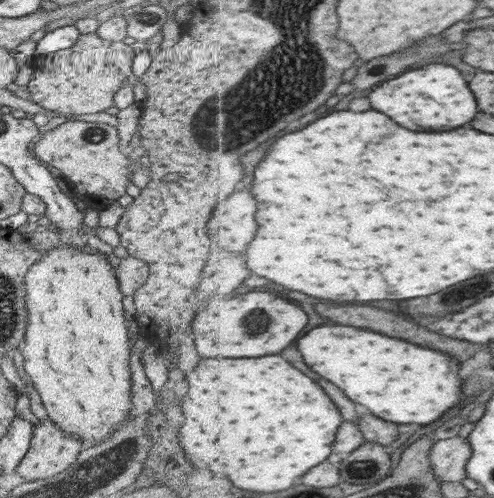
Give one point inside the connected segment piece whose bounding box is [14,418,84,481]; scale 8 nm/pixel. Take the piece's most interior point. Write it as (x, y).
(50, 451)

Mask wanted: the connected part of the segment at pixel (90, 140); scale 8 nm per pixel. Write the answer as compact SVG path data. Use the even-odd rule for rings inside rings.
M77 120L63 122L38 136L34 141L32 150L40 161L57 168L61 178L67 178L71 184L79 184L81 188L77 188L77 190L81 190L83 194L93 194L87 200L93 200L93 198L115 200L119 196L123 196L132 175L126 153L119 151L119 137L117 137L116 128L109 124Z

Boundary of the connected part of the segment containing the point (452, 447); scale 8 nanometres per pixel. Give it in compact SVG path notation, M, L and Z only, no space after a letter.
M457 436L437 442L431 449L431 464L439 482L463 482L473 455L469 440Z

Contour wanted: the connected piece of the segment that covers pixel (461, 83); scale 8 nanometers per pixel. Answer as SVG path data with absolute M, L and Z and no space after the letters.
M427 64L401 74L399 78L381 84L371 94L375 110L385 112L409 130L451 130L469 124L477 112L477 98L469 88L465 76L447 64Z

